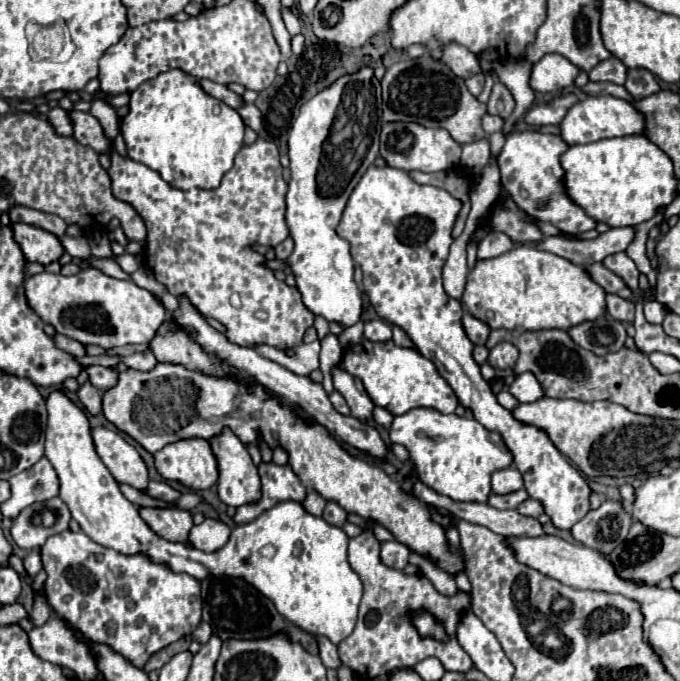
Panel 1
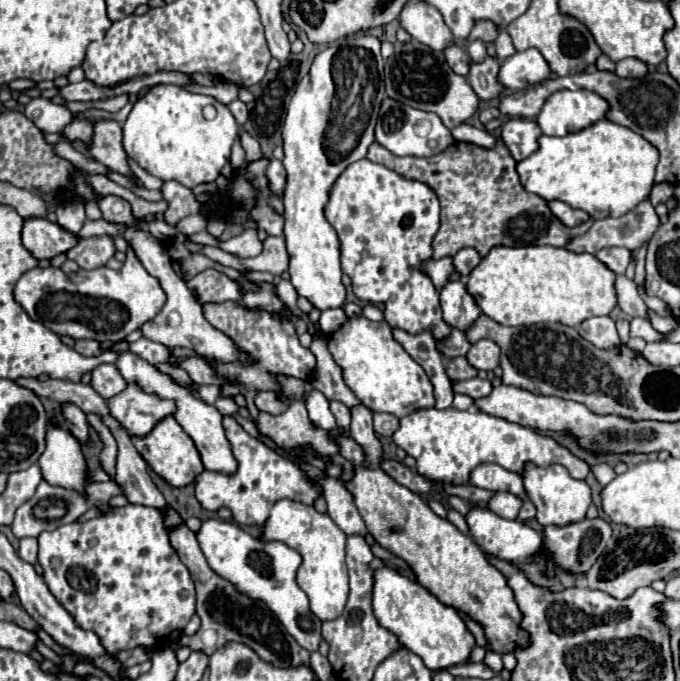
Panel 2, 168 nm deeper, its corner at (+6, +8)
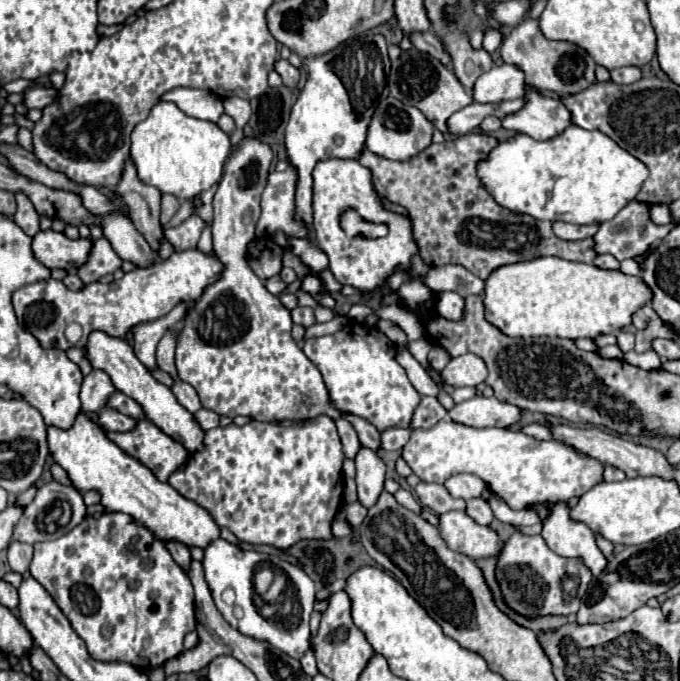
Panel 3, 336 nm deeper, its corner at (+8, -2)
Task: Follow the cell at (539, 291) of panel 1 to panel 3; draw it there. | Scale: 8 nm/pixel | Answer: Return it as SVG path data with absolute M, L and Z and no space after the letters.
M535 258L531 262L515 262L511 266L499 266L485 280L483 304L485 318L507 336L557 336L557 338L595 338L599 334L611 334L631 324L631 314L651 300L651 290L637 278L627 276L621 270L601 270L595 264L569 262L563 258Z

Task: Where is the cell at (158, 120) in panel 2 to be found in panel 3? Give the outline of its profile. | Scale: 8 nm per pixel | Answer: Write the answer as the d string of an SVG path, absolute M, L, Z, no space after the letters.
M173 102L155 104L147 118L131 132L131 160L139 180L159 188L163 194L173 194L179 200L195 198L199 192L217 184L229 154L229 136L215 122L187 116Z

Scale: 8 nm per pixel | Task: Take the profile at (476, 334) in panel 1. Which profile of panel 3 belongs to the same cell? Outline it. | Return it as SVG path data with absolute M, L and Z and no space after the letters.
M441 292L437 306L435 306L435 312L441 318L457 322L459 318L463 318L463 306L465 306L465 300L457 292Z

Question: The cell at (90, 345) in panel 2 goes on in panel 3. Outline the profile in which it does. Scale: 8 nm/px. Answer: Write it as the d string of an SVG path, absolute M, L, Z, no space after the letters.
M91 370L83 378L83 386L81 386L81 394L79 394L81 408L89 410L89 412L101 410L113 390L115 390L115 386L111 384L111 378L103 370Z

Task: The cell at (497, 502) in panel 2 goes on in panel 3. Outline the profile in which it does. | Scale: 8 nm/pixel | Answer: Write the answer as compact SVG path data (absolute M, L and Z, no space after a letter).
M473 498L467 502L467 510L465 510L477 524L491 524L495 520L495 514L489 506L487 500L483 498Z

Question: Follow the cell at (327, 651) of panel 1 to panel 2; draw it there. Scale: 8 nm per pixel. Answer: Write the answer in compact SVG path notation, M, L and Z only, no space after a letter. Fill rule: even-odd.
M205 520L197 532L203 554L215 574L225 578L235 586L237 592L251 600L261 600L279 618L285 630L309 652L315 652L321 640L321 620L309 610L307 594L297 586L297 568L301 566L301 554L283 542L263 542L253 538L237 524L221 520ZM269 566L269 574L265 572Z

